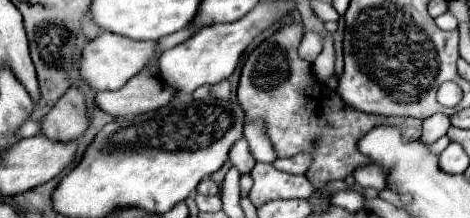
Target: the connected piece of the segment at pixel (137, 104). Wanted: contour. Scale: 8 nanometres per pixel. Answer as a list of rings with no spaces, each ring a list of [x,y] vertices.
[[[158,65],[144,69],[132,77],[118,91],[100,91],[96,95],[98,107],[114,117],[146,113],[168,105],[176,97],[176,91],[160,81]]]

